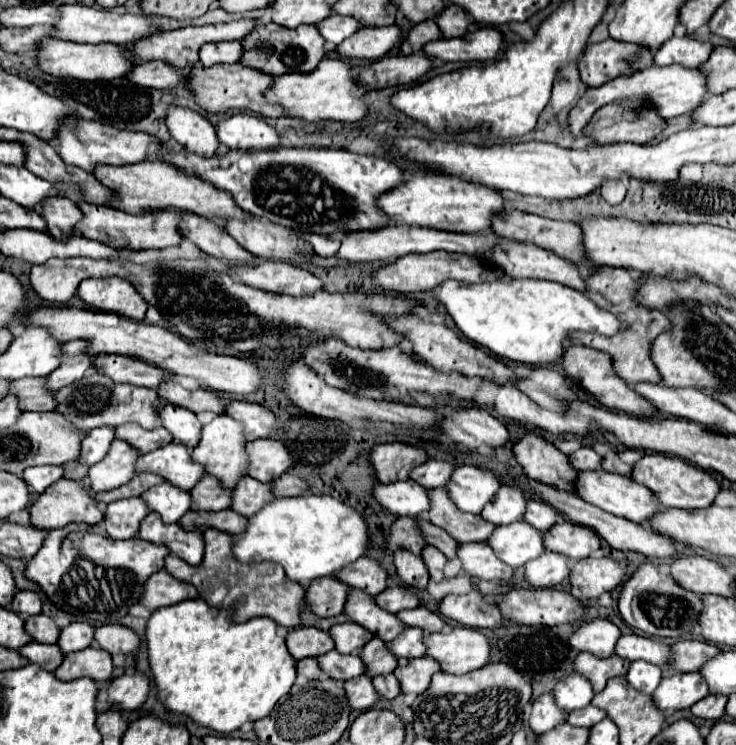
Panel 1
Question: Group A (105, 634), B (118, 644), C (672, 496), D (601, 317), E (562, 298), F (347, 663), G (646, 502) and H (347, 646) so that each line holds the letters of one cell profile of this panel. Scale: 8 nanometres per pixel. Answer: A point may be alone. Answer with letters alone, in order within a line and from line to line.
A B
C
D E
F
G
H

